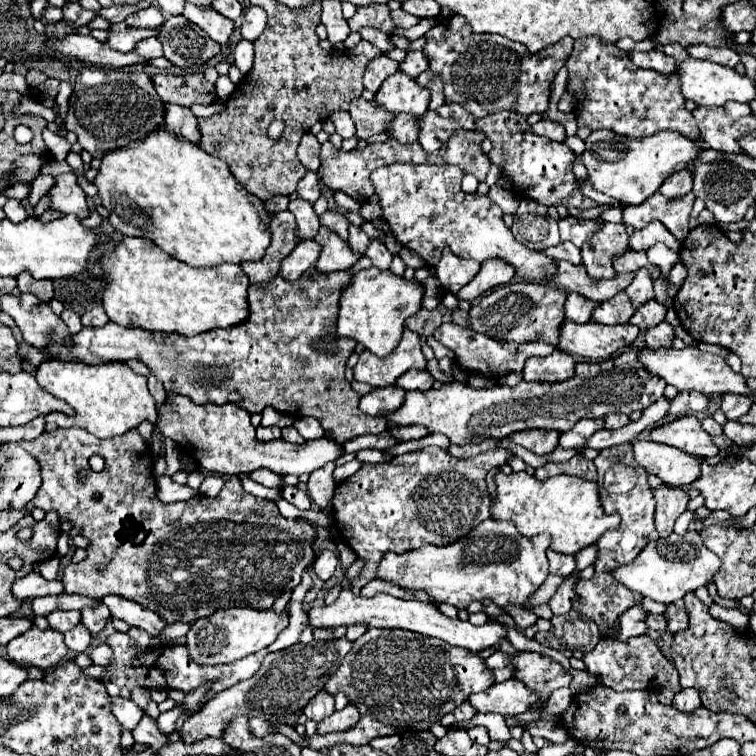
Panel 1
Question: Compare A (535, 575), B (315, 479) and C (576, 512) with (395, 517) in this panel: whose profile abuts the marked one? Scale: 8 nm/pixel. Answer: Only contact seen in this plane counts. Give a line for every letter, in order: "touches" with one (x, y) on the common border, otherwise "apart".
A: touches (426, 544)
B: touches (333, 497)
C: touches (489, 509)

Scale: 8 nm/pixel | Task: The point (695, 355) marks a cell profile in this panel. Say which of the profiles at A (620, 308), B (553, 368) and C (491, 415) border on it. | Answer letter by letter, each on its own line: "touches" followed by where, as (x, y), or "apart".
A: apart
B: apart
C: touches (648, 370)

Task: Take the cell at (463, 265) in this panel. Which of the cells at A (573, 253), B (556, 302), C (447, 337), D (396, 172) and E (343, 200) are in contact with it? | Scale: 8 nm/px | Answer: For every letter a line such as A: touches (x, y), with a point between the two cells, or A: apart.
A: apart
B: apart
C: apart
D: touches (456, 254)
E: apart

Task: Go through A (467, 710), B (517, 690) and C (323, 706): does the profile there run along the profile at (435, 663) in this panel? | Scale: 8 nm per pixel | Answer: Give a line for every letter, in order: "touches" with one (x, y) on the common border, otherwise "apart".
A: touches (454, 708)
B: touches (482, 690)
C: touches (328, 692)

